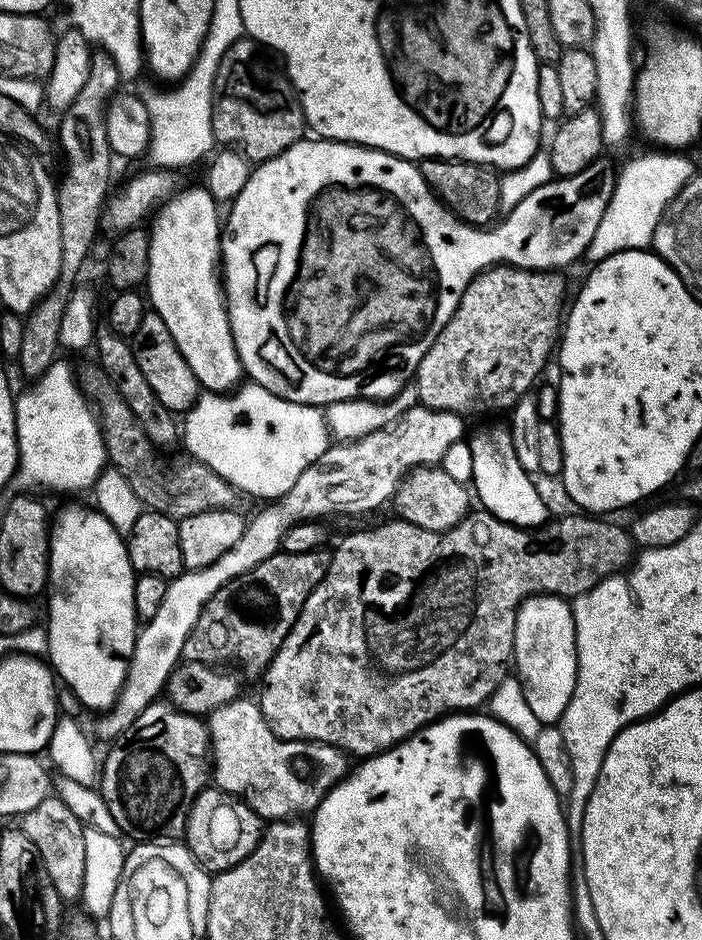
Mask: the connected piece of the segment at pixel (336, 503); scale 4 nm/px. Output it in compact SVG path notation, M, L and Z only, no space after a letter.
M415 406L405 410L388 425L368 433L360 439L336 442L324 449L323 454L302 474L298 482L279 500L269 503L253 520L247 521L242 538L234 542L213 564L204 568L184 570L168 580L166 598L158 606L158 614L150 618L136 633L136 649L128 666L128 676L116 703L103 713L100 732L115 738L146 710L156 696L165 691L169 674L181 663L183 644L192 635L206 602L222 586L249 572L266 558L276 555L289 528L303 521L315 521L322 516L356 516L359 512L372 512L379 504L387 505L400 481L414 468L436 466L443 461L446 450L465 439L465 417L456 412L439 412L433 408Z

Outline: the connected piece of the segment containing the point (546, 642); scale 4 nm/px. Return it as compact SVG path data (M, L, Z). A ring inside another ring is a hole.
M541 594L528 596L522 601L514 622L512 658L515 675L523 687L524 697L530 706L530 711L534 713L534 718L538 718L541 725L555 725L564 716L576 685L576 627L572 617L571 603L565 597Z

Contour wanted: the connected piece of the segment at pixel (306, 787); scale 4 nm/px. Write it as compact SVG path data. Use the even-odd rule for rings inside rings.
M235 703L224 704L215 708L206 720L210 733L210 760L214 765L214 784L220 791L242 798L244 803L265 821L283 819L289 814L304 814L300 812L311 813L325 792L329 792L336 785L337 779L349 771L349 757L340 749L329 744L317 744L315 740L284 740L275 736L267 720L258 719L255 711L243 716L242 713L236 712L236 707Z

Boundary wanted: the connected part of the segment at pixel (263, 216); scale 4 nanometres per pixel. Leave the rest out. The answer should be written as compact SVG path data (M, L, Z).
M301 138L263 163L260 176L249 175L241 192L235 196L236 209L229 214L228 220L226 216L226 307L228 326L236 342L236 352L240 355L241 369L251 383L261 384L266 391L295 404L327 406L340 400L363 398L377 401L379 398L391 397L400 391L405 383L404 372L415 373L420 359L427 354L428 347L436 341L436 336L454 314L460 295L468 289L468 284L474 277L493 266L528 268L532 272L561 270L560 268L566 267L571 260L578 256L583 257L587 253L590 238L594 238L594 230L598 230L598 222L602 220L602 214L608 205L609 185L604 185L603 174L596 172L595 167L591 167L573 176L552 178L549 184L540 184L537 188L530 189L509 210L504 221L501 219L488 227L473 226L465 224L437 200L413 161L402 160L399 156L378 152L374 148L358 144L346 144L323 138L311 139Z

